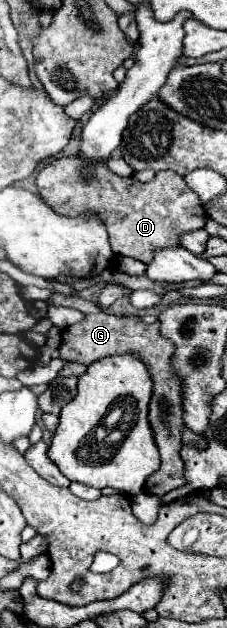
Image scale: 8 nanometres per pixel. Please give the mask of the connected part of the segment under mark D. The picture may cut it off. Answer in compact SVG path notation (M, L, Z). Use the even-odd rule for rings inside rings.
M59 158L47 164L35 178L39 198L57 214L77 218L93 212L107 226L111 248L119 256L149 262L153 250L179 244L179 234L205 226L205 210L199 196L173 170L157 172L151 182L139 182L133 176L119 178L107 166L99 170L95 182L79 178L79 158Z

